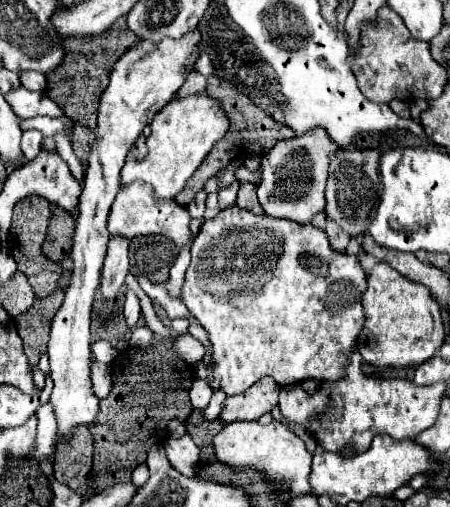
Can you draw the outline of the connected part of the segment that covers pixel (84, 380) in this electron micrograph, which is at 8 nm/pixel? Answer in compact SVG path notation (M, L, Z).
M192 31L178 41L140 41L140 45L132 45L114 65L110 73L110 83L100 95L96 141L90 151L90 165L78 201L78 219L70 251L74 267L70 271L70 283L64 291L64 303L52 319L48 341L50 371L54 379L50 402L56 416L60 439L70 439L70 433L76 425L92 423L98 413L98 397L94 395L90 383L90 315L94 293L100 285L100 269L104 263L106 245L110 241L106 219L112 201L120 191L120 171L126 163L126 153L136 143L142 129L150 125L154 113L160 111L168 101L172 101L178 87L182 87L182 83L186 81L186 75L192 71L192 63L196 59L198 41L200 33Z

